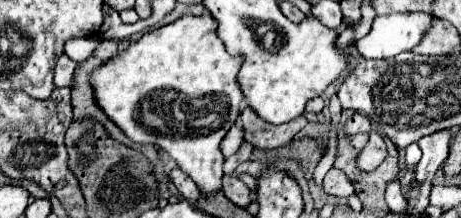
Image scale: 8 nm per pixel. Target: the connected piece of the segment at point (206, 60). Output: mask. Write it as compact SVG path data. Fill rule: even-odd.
M181 17L161 29L155 29L155 31L149 31L145 33L139 41L133 41L125 51L117 53L115 57L111 57L107 63L103 63L101 67L97 67L93 73L91 73L91 87L93 87L93 97L95 97L95 103L99 105L99 109L135 143L139 145L157 145L161 147L163 151L167 151L179 165L181 171L185 171L193 181L197 181L197 187L201 191L201 195L205 197L211 197L211 195L217 195L221 191L221 179L223 179L223 155L221 155L221 149L219 149L219 143L221 143L221 137L225 137L225 133L229 131L229 127L235 123L237 119L237 113L239 113L239 103L241 103L241 89L237 89L237 69L241 67L241 61L237 61L237 57L229 57L229 53L225 51L225 45L221 45L221 39L217 37L217 21L213 21L211 17Z

